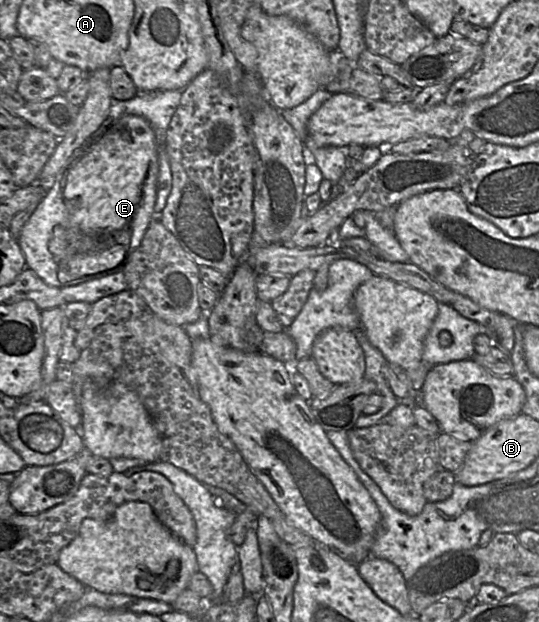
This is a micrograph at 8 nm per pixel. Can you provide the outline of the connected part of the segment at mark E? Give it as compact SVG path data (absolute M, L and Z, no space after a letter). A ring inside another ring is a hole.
M133 114L108 119L56 175L52 187L22 227L17 242L25 257L26 268L33 270L47 285L57 288L123 271L128 258L156 218L158 172L158 146L149 122Z

